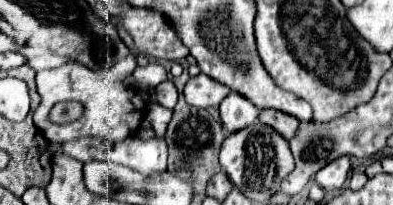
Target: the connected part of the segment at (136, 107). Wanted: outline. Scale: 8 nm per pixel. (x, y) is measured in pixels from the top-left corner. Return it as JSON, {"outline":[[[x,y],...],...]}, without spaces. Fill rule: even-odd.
{"outline":[[[128,56],[122,62],[118,62],[116,66],[100,70],[100,72],[92,72],[86,66],[78,64],[78,62],[72,62],[72,64],[54,68],[54,70],[38,72],[36,82],[38,82],[40,106],[32,114],[34,124],[44,132],[45,138],[50,142],[70,142],[70,140],[76,140],[82,138],[82,136],[110,140],[112,143],[126,140],[126,136],[134,134],[140,128],[140,124],[142,124],[142,120],[148,112],[146,102],[142,100],[142,96],[138,92],[134,92],[132,88],[122,84],[122,78],[126,74],[134,72],[134,68],[136,68],[136,60],[134,60],[134,56]],[[62,100],[82,102],[82,106],[84,106],[82,118],[72,122],[72,124],[60,124],[60,126],[50,124],[46,120],[48,112],[54,104],[58,104]]]}

